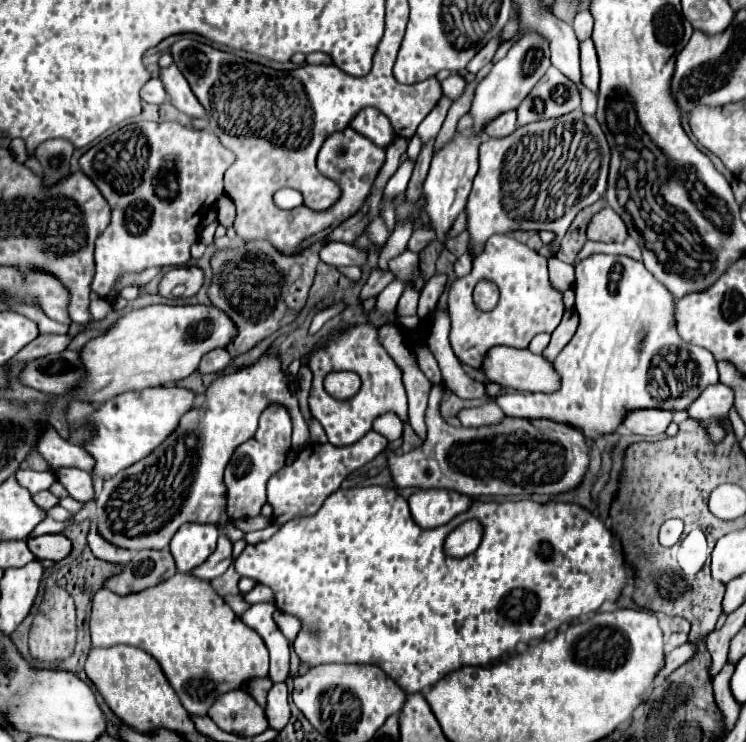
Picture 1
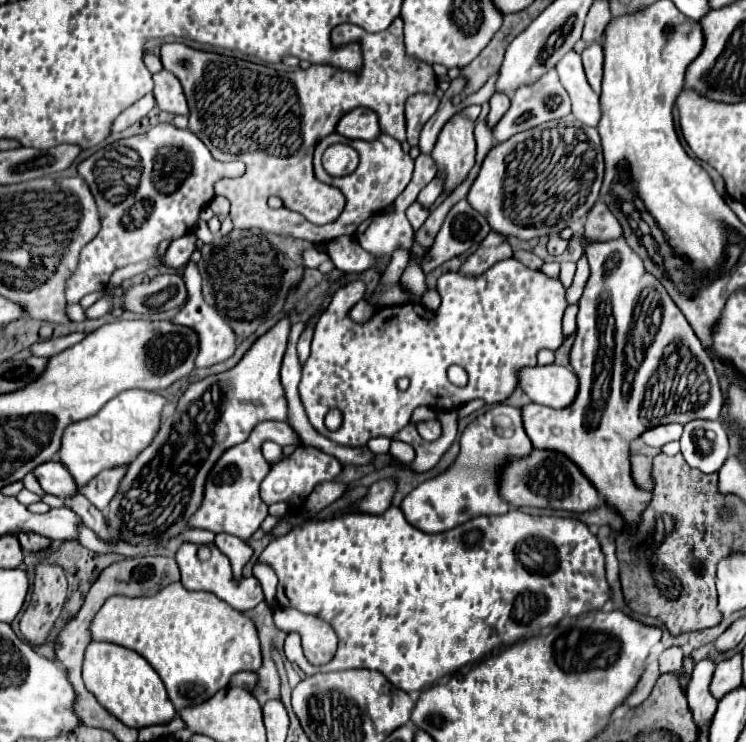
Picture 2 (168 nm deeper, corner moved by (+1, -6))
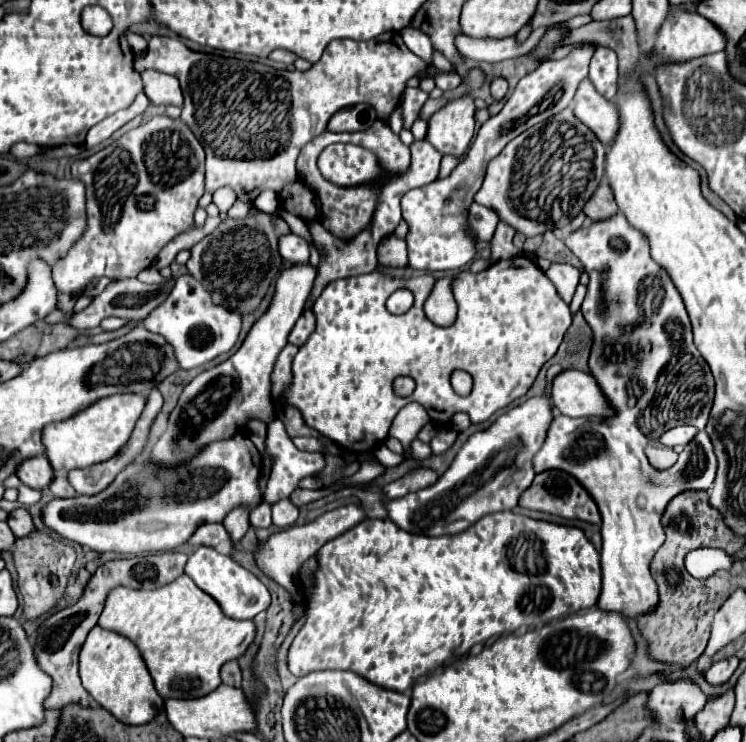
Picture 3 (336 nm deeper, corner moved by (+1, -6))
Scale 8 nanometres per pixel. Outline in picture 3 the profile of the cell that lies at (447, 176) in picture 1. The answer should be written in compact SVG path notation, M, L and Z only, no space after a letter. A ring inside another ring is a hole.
M471 95L445 103L429 117L427 141L443 155L463 157L475 135L475 105Z

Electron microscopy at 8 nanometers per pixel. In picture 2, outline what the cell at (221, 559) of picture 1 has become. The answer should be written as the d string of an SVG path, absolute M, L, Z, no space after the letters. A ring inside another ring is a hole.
M219 533L215 537L215 543L219 547L221 553L225 553L231 561L231 569L233 569L233 579L239 581L241 579L241 569L243 565L249 561L249 557L253 555L251 547L241 541L239 537L233 537L233 535L227 535L227 533Z

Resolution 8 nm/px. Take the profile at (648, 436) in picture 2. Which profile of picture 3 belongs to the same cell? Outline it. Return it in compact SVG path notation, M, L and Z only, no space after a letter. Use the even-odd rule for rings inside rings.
M675 427L669 429L667 433L663 433L663 437L659 439L665 447L677 447L677 445L687 445L689 441L693 441L697 429L695 427Z

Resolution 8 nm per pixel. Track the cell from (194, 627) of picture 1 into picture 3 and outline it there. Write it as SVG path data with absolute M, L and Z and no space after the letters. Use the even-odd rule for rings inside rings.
M181 575L155 591L115 587L107 595L99 625L129 637L139 647L155 689L165 699L193 699L217 689L221 685L221 665L241 657L255 637L253 621L227 617L213 597L199 591L189 575Z

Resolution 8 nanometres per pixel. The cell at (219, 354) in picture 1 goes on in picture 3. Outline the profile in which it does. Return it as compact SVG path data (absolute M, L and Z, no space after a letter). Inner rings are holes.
M183 275L177 279L175 289L163 301L163 305L155 307L155 313L143 319L143 327L165 337L165 341L175 349L179 369L193 369L221 353L227 353L235 345L241 331L241 317L223 305L215 305L211 293L207 293L199 281L195 281L191 275Z

